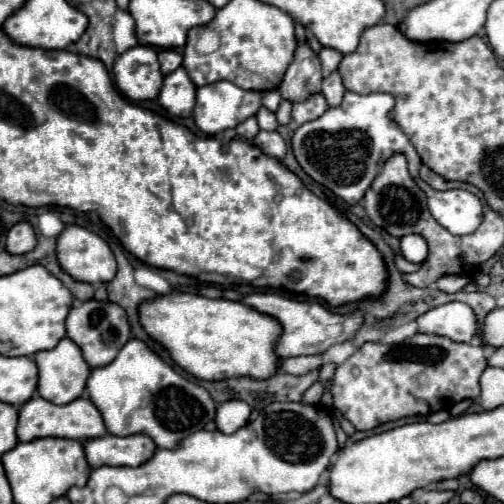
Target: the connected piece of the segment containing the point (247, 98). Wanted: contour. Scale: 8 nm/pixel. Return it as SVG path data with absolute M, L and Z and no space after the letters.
M216 81L196 89L194 121L206 135L216 135L256 115L260 105L260 91L246 91L230 81Z

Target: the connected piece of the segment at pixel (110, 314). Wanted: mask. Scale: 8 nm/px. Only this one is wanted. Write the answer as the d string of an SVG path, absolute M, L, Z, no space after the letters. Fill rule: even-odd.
M84 301L84 303L76 303L68 317L66 317L66 335L80 347L84 361L94 369L94 367L102 367L108 365L116 353L124 347L124 343L130 337L130 325L126 319L126 313L120 305L110 303L110 301ZM104 331L116 331L116 345L104 345L102 341L102 333Z

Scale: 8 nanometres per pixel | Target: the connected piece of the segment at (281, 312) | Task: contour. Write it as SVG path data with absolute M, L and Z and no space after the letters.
M250 293L250 295L242 297L240 301L264 315L274 317L282 325L282 333L274 345L274 353L282 359L298 357L298 355L318 355L324 349L328 349L330 345L348 341L362 325L360 311L356 311L352 315L340 315L340 313L332 313L318 301L294 301L294 299L276 295L276 293Z

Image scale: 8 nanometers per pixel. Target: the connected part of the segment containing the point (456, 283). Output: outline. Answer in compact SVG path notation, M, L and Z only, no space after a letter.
M444 275L444 277L440 277L434 285L436 285L440 291L456 293L456 291L460 291L460 289L466 285L466 277L464 277L464 275Z

